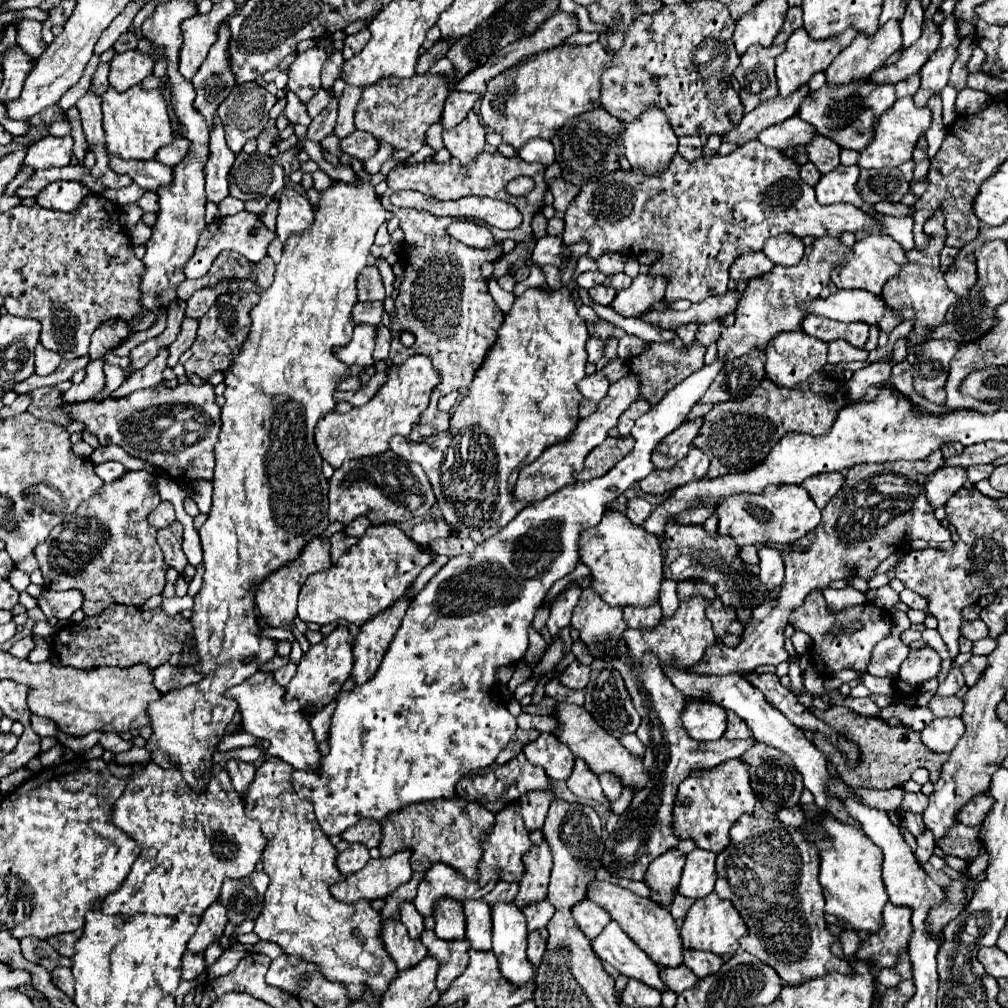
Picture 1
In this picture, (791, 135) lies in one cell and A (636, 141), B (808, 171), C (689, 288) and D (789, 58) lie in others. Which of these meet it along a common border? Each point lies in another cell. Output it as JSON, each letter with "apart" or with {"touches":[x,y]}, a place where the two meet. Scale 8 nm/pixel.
{"A":"apart","B":"apart","C":{"touches":[768,145]},"D":"apart"}

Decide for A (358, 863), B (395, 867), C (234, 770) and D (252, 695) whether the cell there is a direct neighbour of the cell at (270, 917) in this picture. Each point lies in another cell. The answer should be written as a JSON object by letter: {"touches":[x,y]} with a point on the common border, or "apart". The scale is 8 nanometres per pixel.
{"A":{"touches":[337,867]},"B":{"touches":[344,901]},"C":{"touches":[250,783]},"D":{"touches":[282,760]}}

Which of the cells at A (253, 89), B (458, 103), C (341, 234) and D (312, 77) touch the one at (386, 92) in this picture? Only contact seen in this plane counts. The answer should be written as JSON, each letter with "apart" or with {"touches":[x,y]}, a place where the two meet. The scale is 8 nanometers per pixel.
{"A":"apart","B":{"touches":[444,102]},"C":"apart","D":"apart"}

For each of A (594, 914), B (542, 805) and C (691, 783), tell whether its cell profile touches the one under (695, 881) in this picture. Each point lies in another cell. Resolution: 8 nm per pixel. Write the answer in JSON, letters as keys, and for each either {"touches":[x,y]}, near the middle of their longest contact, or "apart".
{"A":"apart","B":"apart","C":{"touches":[707,849]}}

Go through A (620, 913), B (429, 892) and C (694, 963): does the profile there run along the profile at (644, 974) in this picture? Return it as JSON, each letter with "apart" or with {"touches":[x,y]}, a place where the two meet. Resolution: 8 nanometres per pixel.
{"A":{"touches":[636,943]},"B":"apart","C":"apart"}

